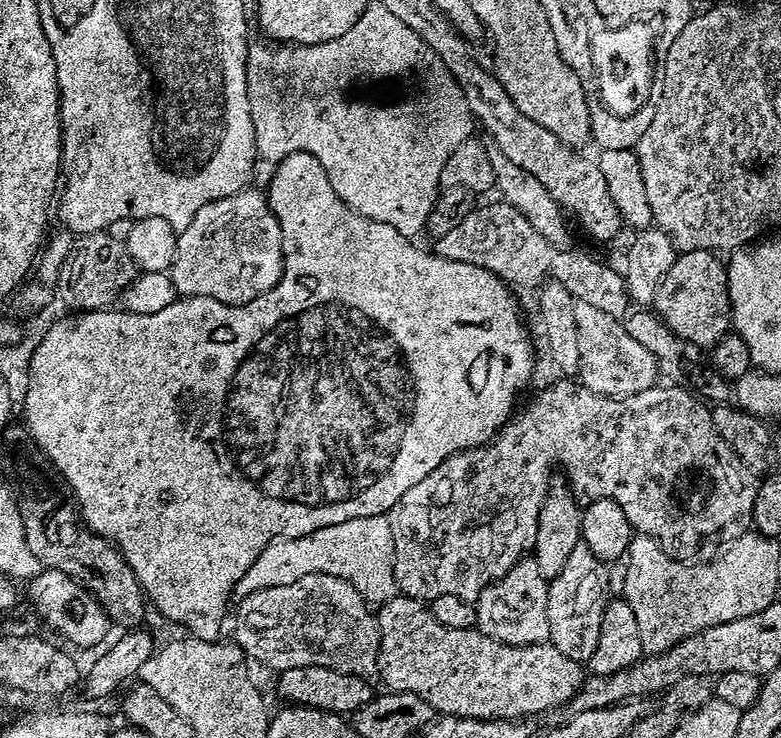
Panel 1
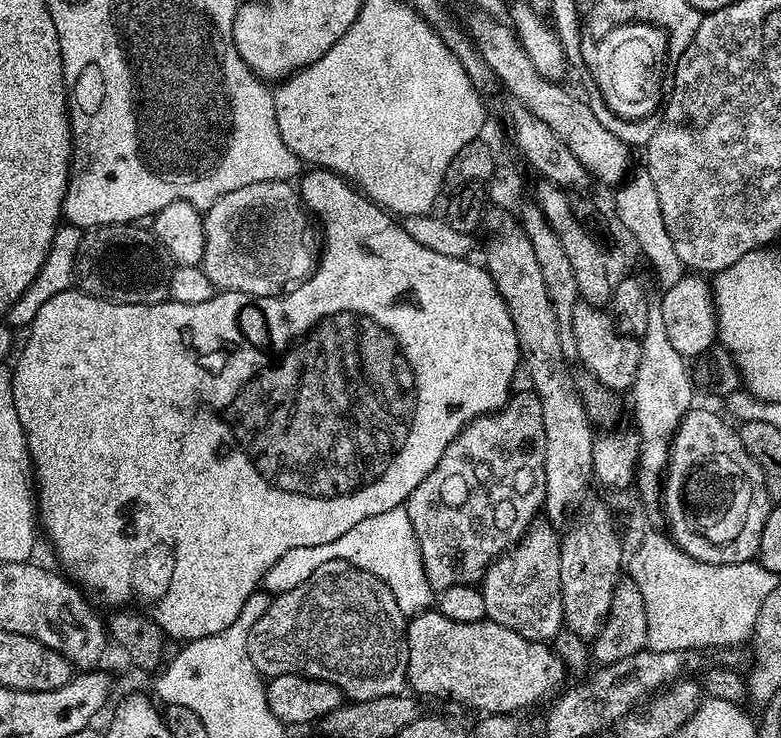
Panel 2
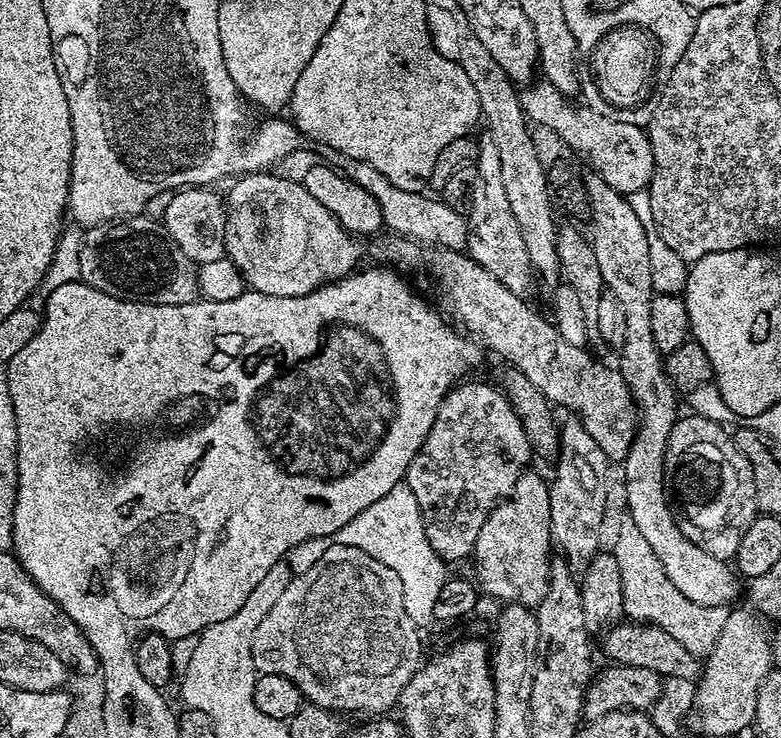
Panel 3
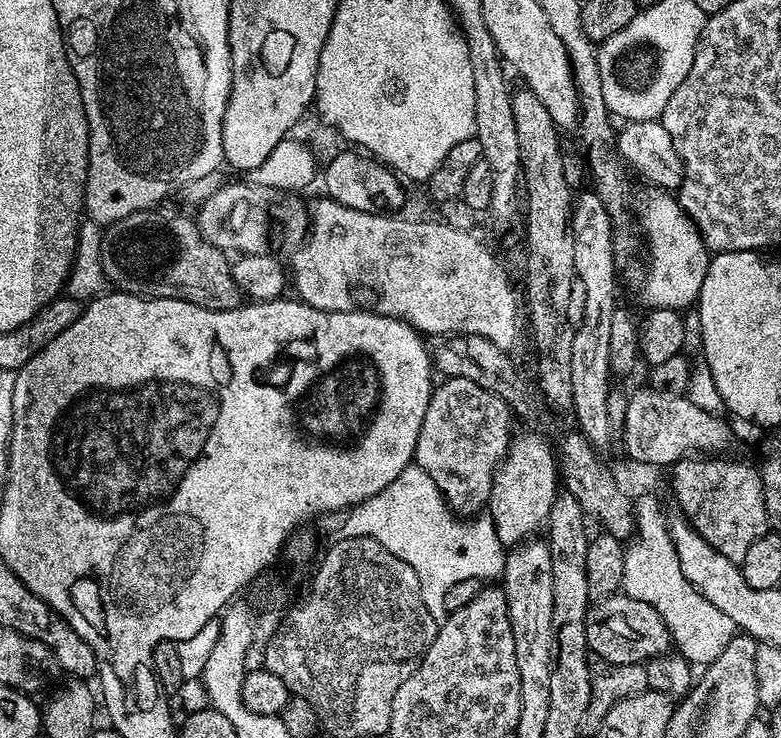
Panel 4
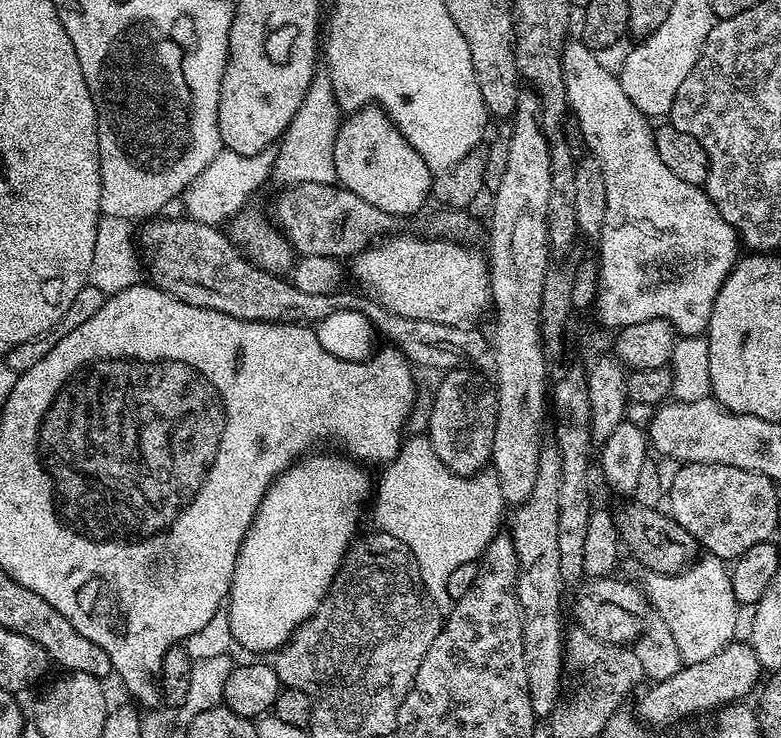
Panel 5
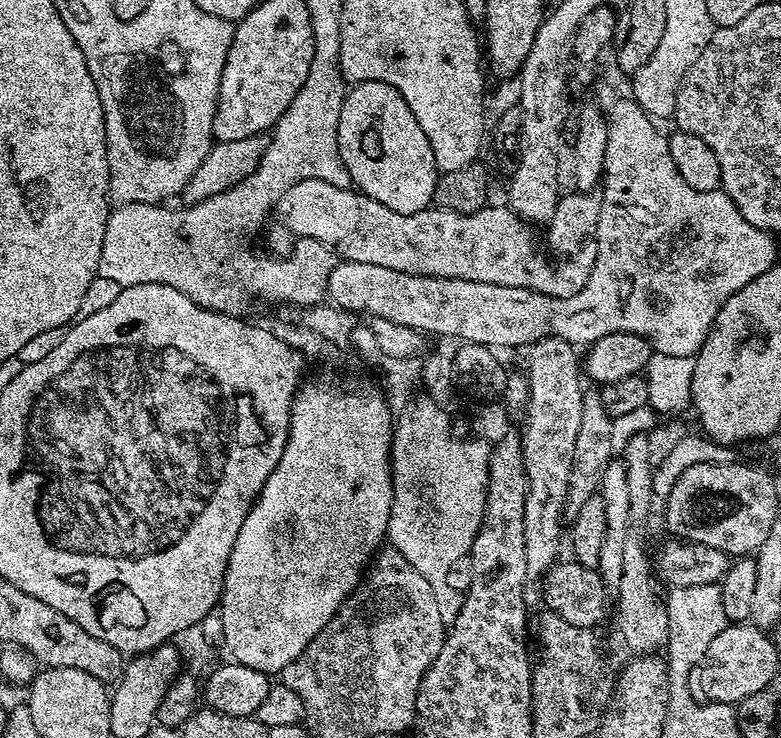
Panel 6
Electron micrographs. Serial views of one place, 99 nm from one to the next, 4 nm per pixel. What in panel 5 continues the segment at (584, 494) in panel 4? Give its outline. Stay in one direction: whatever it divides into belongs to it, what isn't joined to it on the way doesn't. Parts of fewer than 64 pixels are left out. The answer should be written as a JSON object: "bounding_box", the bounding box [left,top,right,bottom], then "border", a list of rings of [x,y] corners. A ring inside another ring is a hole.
{"bounding_box":[615,502,698,573],"border":[[[624,502],[620,509],[615,509],[616,529],[620,531],[620,538],[625,549],[632,551],[632,556],[641,564],[642,567],[648,568],[649,573],[654,572],[678,572],[693,563],[698,556],[698,545],[688,531],[682,526],[678,526],[678,522],[673,520],[667,511],[661,510],[659,507],[648,508],[645,504],[637,504],[635,502]]]}

